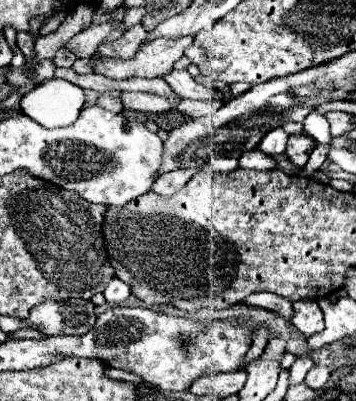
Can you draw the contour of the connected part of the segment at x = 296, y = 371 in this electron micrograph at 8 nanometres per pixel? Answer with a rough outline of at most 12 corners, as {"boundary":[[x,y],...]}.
{"boundary":[[300,355],[290,367],[290,383],[304,381],[314,367],[312,359]]}

